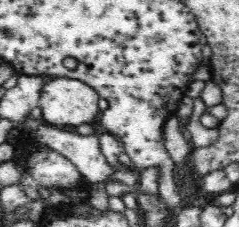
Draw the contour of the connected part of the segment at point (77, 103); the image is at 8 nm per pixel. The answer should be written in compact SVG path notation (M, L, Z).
M51 78L41 91L38 101L43 114L41 122L58 129L75 129L81 125L92 125L99 115L98 99L100 97L89 85L69 78Z

